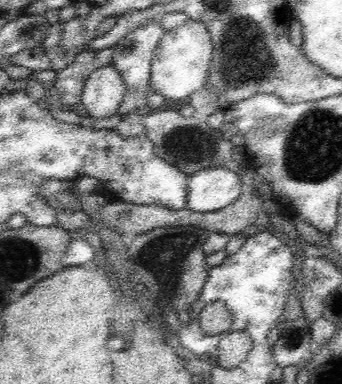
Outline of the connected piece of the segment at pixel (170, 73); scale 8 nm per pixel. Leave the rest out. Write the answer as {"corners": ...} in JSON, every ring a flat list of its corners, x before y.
{"corners":[[188,18,185,23,175,29,165,30,159,39,150,73,150,88,152,93,162,95,171,103,172,99,184,99,196,93,206,83,212,53,212,36,208,26,200,20]]}

